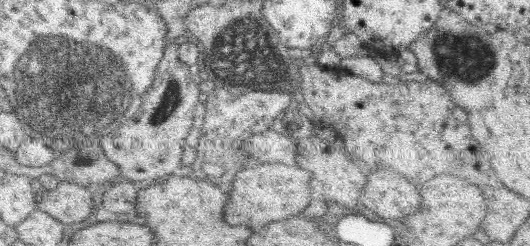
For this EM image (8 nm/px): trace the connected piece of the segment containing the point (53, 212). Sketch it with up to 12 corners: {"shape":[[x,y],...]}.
{"shape":[[73,181],[35,194],[36,209],[63,224],[89,218],[94,189]]}

